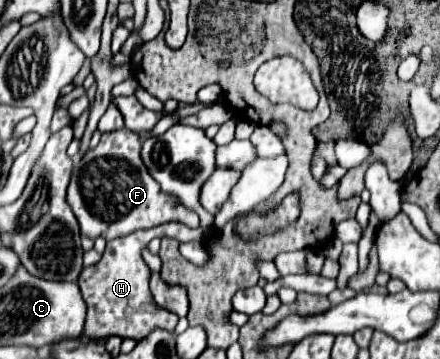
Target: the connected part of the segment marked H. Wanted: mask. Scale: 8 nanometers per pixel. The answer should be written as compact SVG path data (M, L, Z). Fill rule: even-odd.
M163 223L153 229L145 231L135 231L131 235L107 241L103 259L93 265L85 267L81 273L81 279L77 281L83 293L83 299L87 303L87 321L85 321L85 331L81 339L93 339L93 341L107 341L107 337L121 337L121 339L135 339L141 341L155 329L165 329L171 331L175 329L179 317L175 313L169 313L161 307L155 305L151 291L149 291L149 267L145 265L141 257L141 249L149 245L153 237L171 237L177 241L199 241L203 243L207 235L211 233L213 227L197 227L189 229L181 223Z

